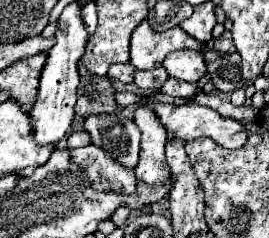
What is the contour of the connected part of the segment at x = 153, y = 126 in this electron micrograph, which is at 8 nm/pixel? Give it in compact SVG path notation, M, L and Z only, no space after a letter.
M138 109L134 115L134 123L142 131L142 151L140 163L134 169L136 179L146 185L158 185L170 179L170 169L164 157L166 145L166 131L156 119L156 115L148 109Z

